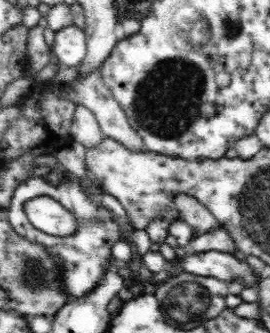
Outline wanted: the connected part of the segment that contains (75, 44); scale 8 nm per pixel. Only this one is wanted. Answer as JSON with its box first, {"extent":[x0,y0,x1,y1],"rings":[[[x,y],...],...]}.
{"extent":[52,24,87,65],"rings":[[[72,24],[55,31],[52,49],[60,64],[78,65],[87,54],[87,35],[83,26]]]}

